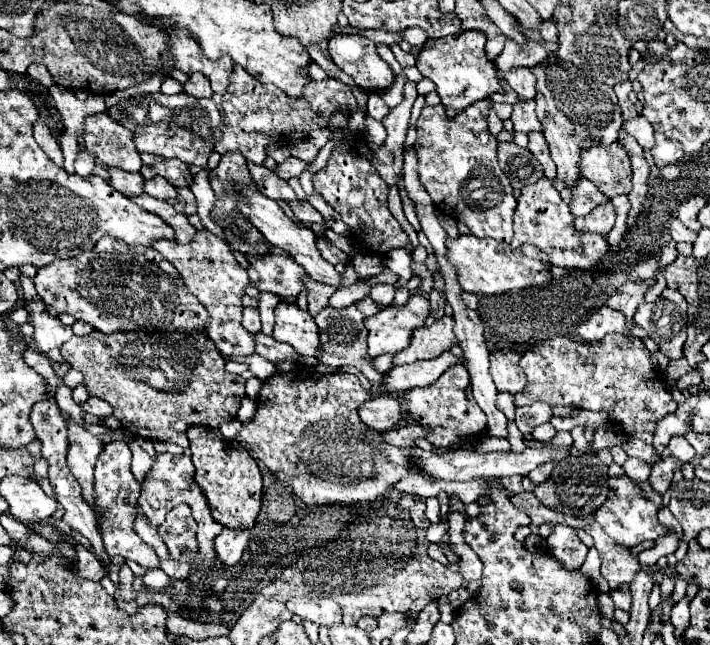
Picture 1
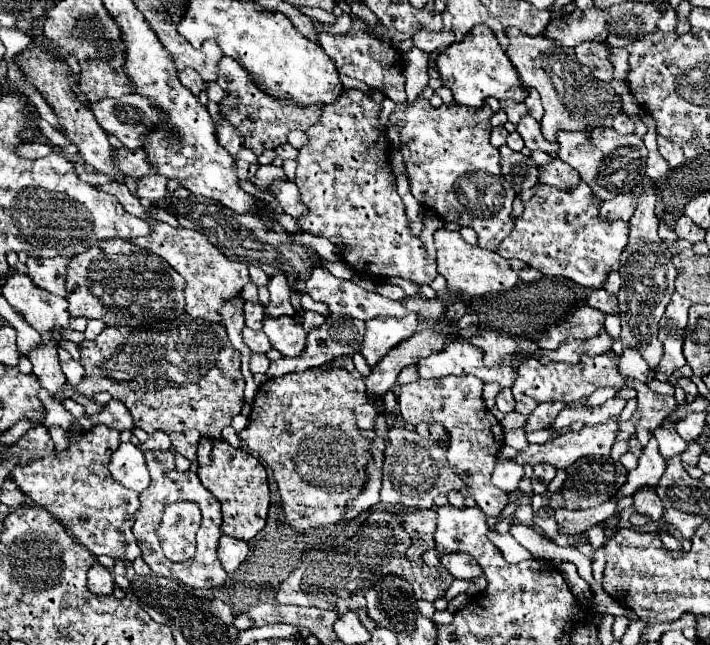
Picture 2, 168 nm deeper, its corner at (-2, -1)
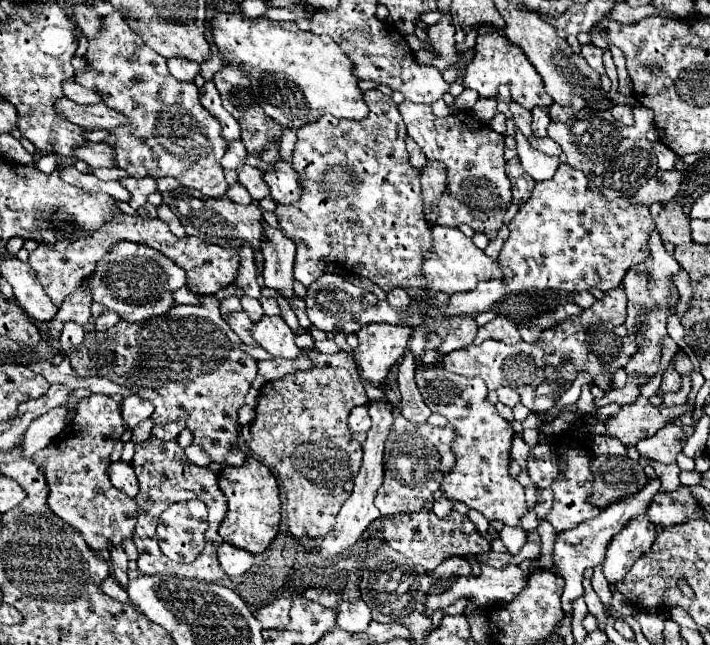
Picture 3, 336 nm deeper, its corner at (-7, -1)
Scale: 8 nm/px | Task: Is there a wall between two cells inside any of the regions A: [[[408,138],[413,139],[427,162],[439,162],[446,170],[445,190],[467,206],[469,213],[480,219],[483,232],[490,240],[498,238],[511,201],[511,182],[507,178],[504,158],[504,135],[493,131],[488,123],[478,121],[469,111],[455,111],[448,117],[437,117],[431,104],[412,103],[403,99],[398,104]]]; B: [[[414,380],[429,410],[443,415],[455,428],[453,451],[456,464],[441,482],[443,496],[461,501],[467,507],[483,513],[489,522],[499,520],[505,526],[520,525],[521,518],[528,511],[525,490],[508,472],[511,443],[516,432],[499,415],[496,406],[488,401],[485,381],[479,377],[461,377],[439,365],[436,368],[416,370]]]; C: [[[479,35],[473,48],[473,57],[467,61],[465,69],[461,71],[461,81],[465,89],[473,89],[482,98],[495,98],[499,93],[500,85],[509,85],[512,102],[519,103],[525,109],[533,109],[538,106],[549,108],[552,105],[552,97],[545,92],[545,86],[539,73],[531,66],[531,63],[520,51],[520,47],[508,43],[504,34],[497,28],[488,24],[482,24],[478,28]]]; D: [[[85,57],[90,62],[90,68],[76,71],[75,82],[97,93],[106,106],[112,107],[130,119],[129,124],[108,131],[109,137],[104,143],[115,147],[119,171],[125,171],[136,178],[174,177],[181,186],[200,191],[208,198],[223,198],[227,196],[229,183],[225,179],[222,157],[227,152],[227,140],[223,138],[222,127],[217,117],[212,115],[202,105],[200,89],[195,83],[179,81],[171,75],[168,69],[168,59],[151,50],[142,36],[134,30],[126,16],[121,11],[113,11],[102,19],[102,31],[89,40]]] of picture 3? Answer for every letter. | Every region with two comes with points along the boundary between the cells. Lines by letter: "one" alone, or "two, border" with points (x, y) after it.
A: one
B: one
C: one
D: one

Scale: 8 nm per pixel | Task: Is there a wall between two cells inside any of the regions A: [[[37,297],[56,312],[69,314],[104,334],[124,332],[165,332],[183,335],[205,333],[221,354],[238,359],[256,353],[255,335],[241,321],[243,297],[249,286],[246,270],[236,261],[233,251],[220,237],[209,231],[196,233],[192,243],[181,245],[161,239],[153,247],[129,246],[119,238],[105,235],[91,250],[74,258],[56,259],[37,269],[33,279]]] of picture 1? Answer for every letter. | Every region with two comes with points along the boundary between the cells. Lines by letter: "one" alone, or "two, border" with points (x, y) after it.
A: two, border (152, 247), (175, 267), (187, 289), (207, 311), (208, 320), (205, 332)

